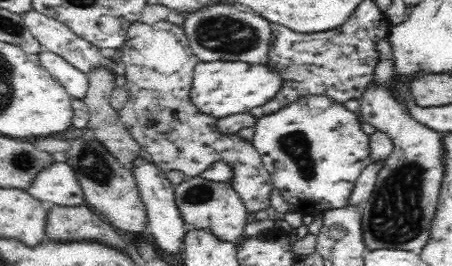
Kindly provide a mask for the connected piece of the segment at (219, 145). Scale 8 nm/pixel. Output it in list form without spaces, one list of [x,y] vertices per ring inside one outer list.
[[[140,21],[134,22],[128,28],[126,41],[119,50],[122,51],[122,61],[126,65],[125,87],[129,93],[127,104],[119,111],[119,116],[128,133],[140,144],[140,149],[143,149],[146,157],[155,162],[160,169],[182,171],[186,178],[198,176],[217,161],[224,162],[232,168],[232,179],[229,183],[242,198],[248,215],[267,211],[271,207],[270,196],[275,187],[259,151],[251,141],[238,136],[237,133],[221,133],[217,126],[219,118],[202,113],[192,103],[190,97],[192,73],[200,61],[189,46],[183,26],[167,21],[159,21],[152,25]]]

